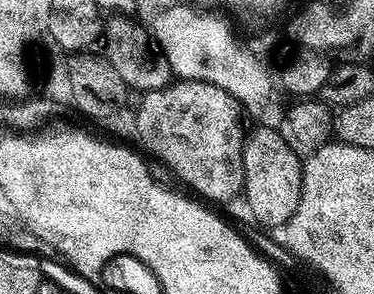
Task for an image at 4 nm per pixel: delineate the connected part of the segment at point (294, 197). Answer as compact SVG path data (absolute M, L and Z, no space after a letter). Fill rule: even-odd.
M261 127L255 128L255 132L252 132L245 138L244 149L243 149L243 179L244 189L242 192L243 198L246 197L246 203L253 215L253 217L262 225L266 227L276 227L276 229L284 226L286 221L293 216L294 210L298 207L298 197L301 196L301 173L303 171L303 162L301 156L294 153L290 145L287 144L286 139L282 137L279 128L274 127Z

